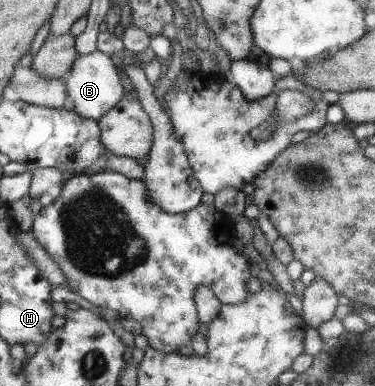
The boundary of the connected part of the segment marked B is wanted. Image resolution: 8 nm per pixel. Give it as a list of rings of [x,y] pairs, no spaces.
[[[94,51],[85,54],[74,61],[73,70],[65,78],[65,86],[69,97],[69,106],[83,118],[100,121],[108,110],[111,110],[123,97],[123,87],[120,76],[116,73],[116,66],[108,54]]]

